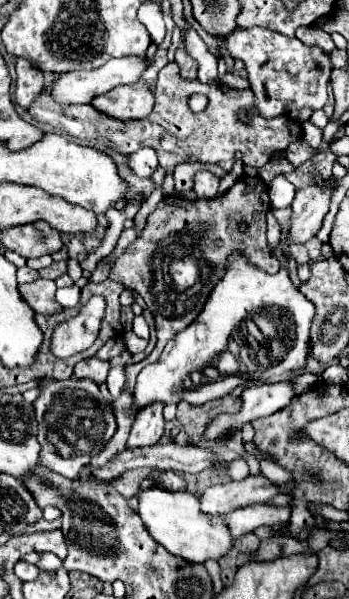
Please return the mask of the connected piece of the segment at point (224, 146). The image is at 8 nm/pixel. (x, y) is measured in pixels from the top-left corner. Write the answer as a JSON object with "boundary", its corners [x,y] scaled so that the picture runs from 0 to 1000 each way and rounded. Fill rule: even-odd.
{"boundary":[[[481,105],[453,125],[441,185],[418,199],[367,202],[367,205],[332,202],[281,189],[275,182],[264,182],[264,175],[212,175],[201,182],[172,182],[132,152],[86,175],[80,189],[92,192],[92,199],[132,205],[178,222],[321,245],[355,259],[372,259],[407,245],[436,245],[453,259],[458,275],[476,285],[499,285],[499,279],[533,269],[544,259],[562,259],[567,269],[607,275],[688,259],[699,275],[722,275],[739,282],[762,275],[785,262],[785,255],[819,252],[837,232],[860,232],[865,212],[854,202],[837,202],[831,195],[791,195],[774,202],[751,199],[728,192],[716,175],[722,175],[722,149],[705,152],[653,149],[636,139],[585,142],[567,132],[533,135],[516,129],[510,109]],[[556,155],[579,155],[596,162],[596,179],[579,189],[550,189],[539,179],[539,165]],[[688,189],[711,192],[705,205],[682,199]]]}

